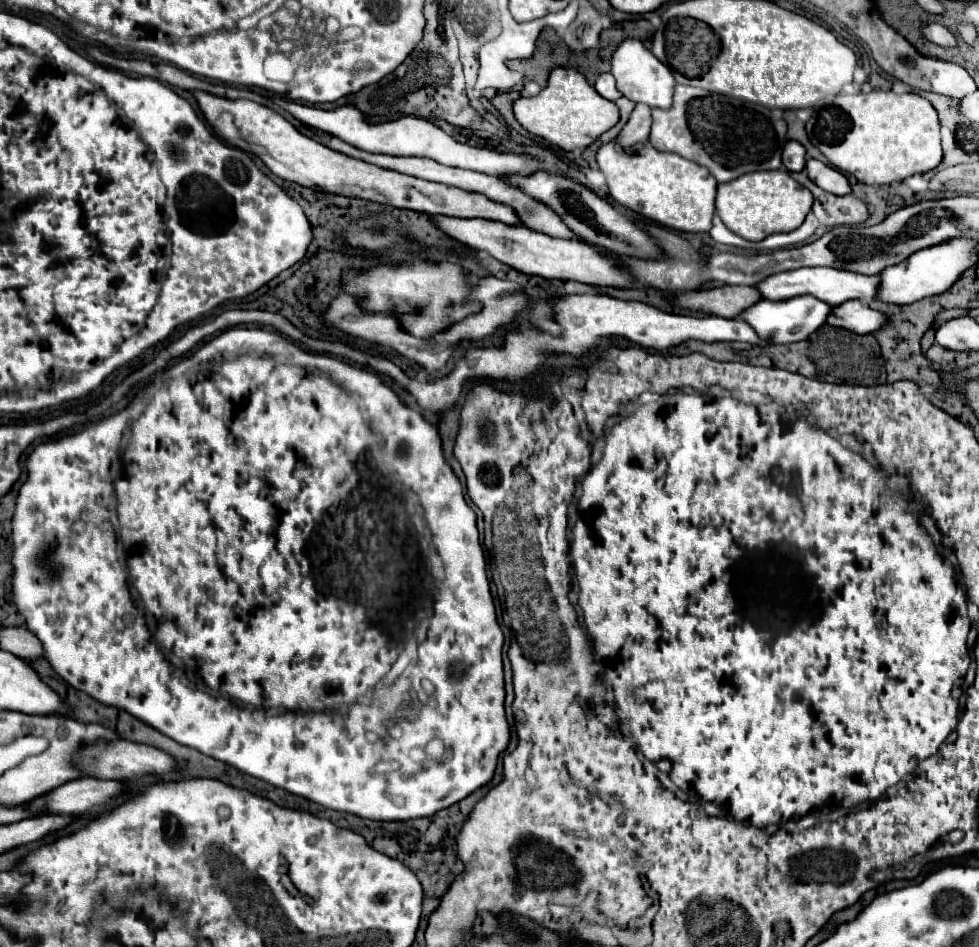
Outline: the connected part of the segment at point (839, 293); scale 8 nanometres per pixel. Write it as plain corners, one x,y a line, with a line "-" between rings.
804,267
804,269
770,275
770,279
764,279
758,285
758,291
762,289
764,299
790,299
794,295
810,293
830,303
832,307
838,307
840,303
850,299
876,299
878,287
880,287
880,275
862,275
862,273
852,273
834,267

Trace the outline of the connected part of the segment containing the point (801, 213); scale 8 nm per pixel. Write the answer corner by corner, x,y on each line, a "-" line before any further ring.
756,171
718,185
716,213
722,223
748,241
762,241
774,231
798,229
812,209
812,193
790,177
788,171

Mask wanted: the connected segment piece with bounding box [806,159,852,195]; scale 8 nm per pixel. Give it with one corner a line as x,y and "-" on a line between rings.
808,159
806,163
806,171
808,171
808,177
822,189
826,189
828,193
834,193
834,195
846,195
850,193
850,183
848,179
834,167
822,163
822,161
816,161
816,159

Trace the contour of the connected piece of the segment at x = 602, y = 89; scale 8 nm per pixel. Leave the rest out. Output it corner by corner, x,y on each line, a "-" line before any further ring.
602,73
596,81
596,91
604,97
604,99
610,99
610,101
616,101
618,97
622,97
622,93
616,89
616,79
612,73

